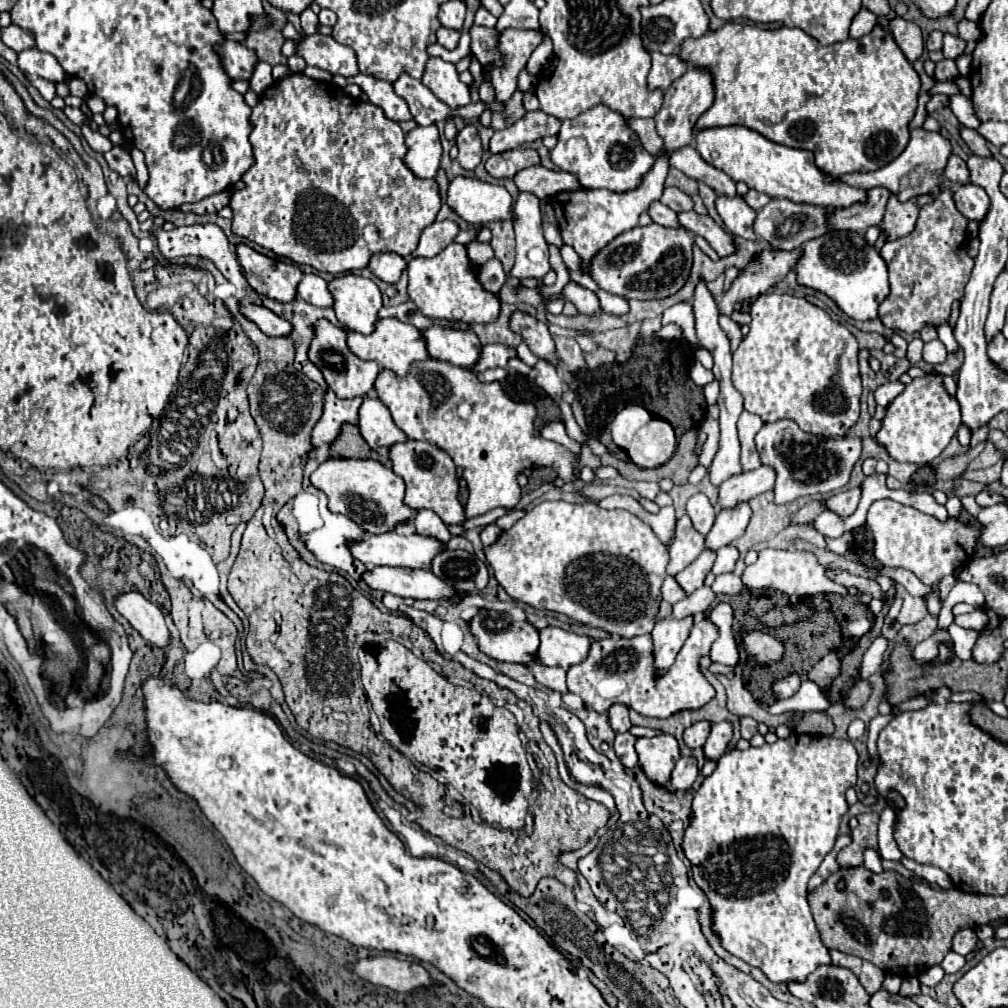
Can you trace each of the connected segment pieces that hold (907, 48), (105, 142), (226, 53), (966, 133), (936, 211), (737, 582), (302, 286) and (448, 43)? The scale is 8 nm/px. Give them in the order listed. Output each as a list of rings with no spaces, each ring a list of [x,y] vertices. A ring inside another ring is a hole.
[[[895,16],[893,20],[889,20],[889,30],[903,54],[907,56],[907,60],[915,64],[915,60],[919,60],[923,54],[923,36],[919,26]]]
[[[81,124],[81,134],[89,142],[89,146],[93,150],[97,150],[97,152],[107,152],[109,148],[113,148],[109,138],[99,134],[99,132],[95,132],[95,130],[87,130],[87,124]]]
[[[225,40],[225,42],[215,44],[215,52],[219,54],[223,70],[229,78],[233,78],[233,80],[249,80],[251,78],[253,66],[257,62],[257,56],[253,54],[253,50],[241,46],[239,42]]]
[[[961,128],[961,138],[963,138],[965,144],[971,148],[973,154],[983,156],[983,158],[993,158],[993,154],[991,154],[989,148],[987,148],[987,140],[985,140],[981,134],[977,134],[975,130]]]
[[[943,184],[937,200],[921,208],[915,230],[903,238],[885,242],[881,256],[889,268],[891,294],[881,302],[879,318],[887,328],[915,334],[925,326],[939,328],[949,320],[951,306],[963,300],[973,270],[973,258],[967,254],[965,226],[967,218],[955,208],[951,186]]]
[[[727,572],[727,574],[719,574],[715,578],[715,582],[711,584],[711,590],[715,594],[739,594],[743,590],[743,582],[739,576],[735,576],[733,572]]]
[[[305,274],[297,286],[297,296],[313,306],[333,306],[333,298],[327,290],[327,282],[317,274]]]
[[[441,26],[439,30],[437,30],[437,42],[441,44],[441,46],[445,46],[445,48],[455,48],[457,46],[457,42],[459,42],[459,32],[457,30],[453,30],[453,28],[445,28],[445,26]]]

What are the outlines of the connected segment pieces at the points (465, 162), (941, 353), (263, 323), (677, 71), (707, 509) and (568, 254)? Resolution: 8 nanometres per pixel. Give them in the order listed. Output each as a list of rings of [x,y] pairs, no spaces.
[[[467,124],[463,130],[459,130],[455,142],[457,142],[457,148],[459,148],[457,162],[463,168],[473,170],[481,162],[481,156],[483,156],[483,148],[481,148],[481,140],[479,140],[477,126]]]
[[[935,338],[935,340],[931,340],[931,342],[927,342],[923,346],[923,360],[925,362],[935,366],[935,364],[945,362],[945,358],[947,358],[947,350],[945,350],[945,346],[943,346],[943,342],[939,338]]]
[[[245,302],[239,306],[239,310],[245,318],[255,322],[267,336],[289,336],[289,322],[273,314],[269,308],[257,306],[253,302]]]
[[[651,54],[651,70],[647,74],[649,90],[667,90],[677,78],[687,72],[689,64],[681,62],[679,56],[665,56],[665,54]]]
[[[697,494],[687,502],[687,516],[693,522],[693,528],[703,536],[711,530],[711,526],[715,522],[715,510],[713,510],[711,502],[707,500],[707,496],[703,496],[703,494]]]
[[[563,246],[563,248],[561,248],[561,256],[563,256],[563,262],[565,262],[567,268],[571,268],[571,270],[579,270],[579,258],[577,258],[577,254],[575,254],[573,248]]]

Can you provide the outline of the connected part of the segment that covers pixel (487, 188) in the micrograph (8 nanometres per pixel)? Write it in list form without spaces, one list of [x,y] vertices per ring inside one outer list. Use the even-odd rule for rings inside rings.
[[[455,176],[447,188],[447,204],[469,224],[487,224],[511,218],[511,196],[499,184]]]

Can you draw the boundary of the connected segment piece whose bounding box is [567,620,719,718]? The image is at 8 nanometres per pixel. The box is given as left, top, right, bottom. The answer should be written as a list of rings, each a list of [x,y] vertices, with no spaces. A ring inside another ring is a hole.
[[[707,620],[695,624],[669,674],[663,674],[661,678],[655,678],[653,674],[653,642],[649,634],[635,638],[609,636],[605,640],[593,640],[587,658],[567,670],[567,688],[595,712],[607,712],[617,702],[631,706],[643,716],[657,718],[667,718],[685,708],[701,708],[715,696],[715,690],[697,670],[697,664],[701,656],[709,654],[717,634],[717,626]]]

